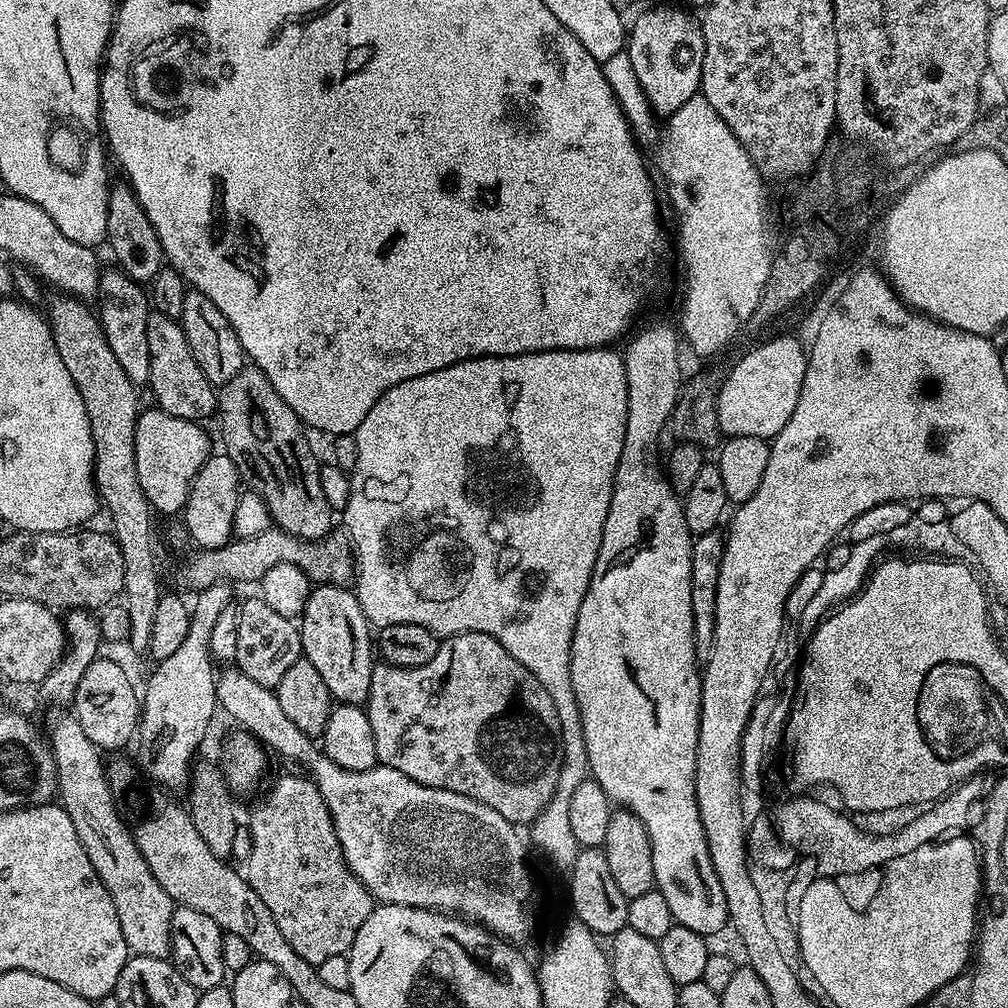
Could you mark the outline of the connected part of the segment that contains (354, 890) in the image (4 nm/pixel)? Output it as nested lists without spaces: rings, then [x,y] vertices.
[[[307,775],[280,776],[268,788],[268,793],[252,808],[252,817],[246,820],[252,845],[246,865],[249,886],[266,902],[278,930],[290,946],[306,962],[321,964],[334,954],[345,954],[351,948],[362,922],[370,918],[374,901],[362,882],[348,869],[334,830],[334,822],[316,783]]]

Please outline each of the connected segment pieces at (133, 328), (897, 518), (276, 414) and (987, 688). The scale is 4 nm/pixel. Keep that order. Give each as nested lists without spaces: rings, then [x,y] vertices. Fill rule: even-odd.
[[[104,270],[100,273],[99,300],[98,319],[106,334],[106,342],[110,342],[110,350],[114,350],[114,358],[118,358],[122,371],[134,386],[147,385],[150,378],[150,346],[146,343],[146,326],[150,315],[149,293],[125,272]]]
[[[924,492],[924,496],[896,496],[896,500],[876,500],[876,504],[871,504],[864,508],[864,512],[856,512],[852,520],[840,524],[828,540],[824,540],[824,548],[796,572],[796,580],[792,580],[792,588],[784,592],[784,600],[780,604],[780,621],[786,626],[792,624],[808,624],[815,626],[832,620],[832,617],[840,616],[840,612],[849,609],[851,604],[860,600],[868,590],[868,585],[876,579],[884,565],[892,564],[892,561],[899,561],[900,564],[945,564],[952,567],[962,568],[968,572],[973,584],[979,587],[984,584],[984,560],[982,556],[974,550],[972,544],[960,542],[960,536],[956,529],[956,517],[968,507],[970,500],[966,498],[968,492]],[[887,512],[883,516],[882,522],[877,526],[872,524],[872,519],[876,515]]]
[[[245,366],[230,378],[230,382],[219,385],[218,388],[218,417],[220,416],[220,436],[224,439],[223,451],[234,462],[241,481],[251,491],[257,492],[266,502],[272,515],[275,527],[283,532],[294,534],[299,540],[321,540],[323,536],[333,531],[332,516],[334,510],[330,502],[326,502],[326,494],[322,494],[320,481],[321,461],[316,460],[312,448],[308,445],[309,433],[305,425],[282,402],[278,390],[270,386],[270,378],[262,374],[262,370],[255,366]]]
[[[920,684],[916,688],[916,700],[912,702],[913,716],[916,716],[916,728],[920,732],[922,742],[936,754],[938,758],[946,756],[946,748],[950,750],[946,760],[957,760],[961,756],[971,755],[974,744],[981,745],[985,736],[999,737],[1002,716],[1006,712],[1005,705],[1000,702],[1000,692],[991,684]]]

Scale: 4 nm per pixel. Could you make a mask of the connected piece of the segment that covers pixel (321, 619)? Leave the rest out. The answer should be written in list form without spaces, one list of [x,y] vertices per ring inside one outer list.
[[[315,585],[308,593],[304,615],[299,617],[298,627],[303,659],[308,660],[314,670],[318,670],[333,701],[336,704],[367,705],[374,663],[374,632],[355,591],[348,586]]]

